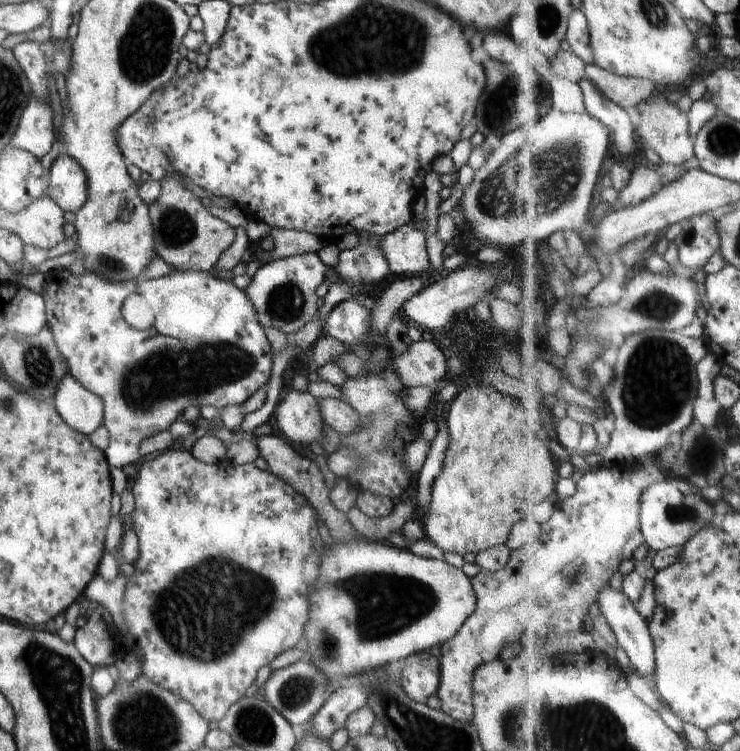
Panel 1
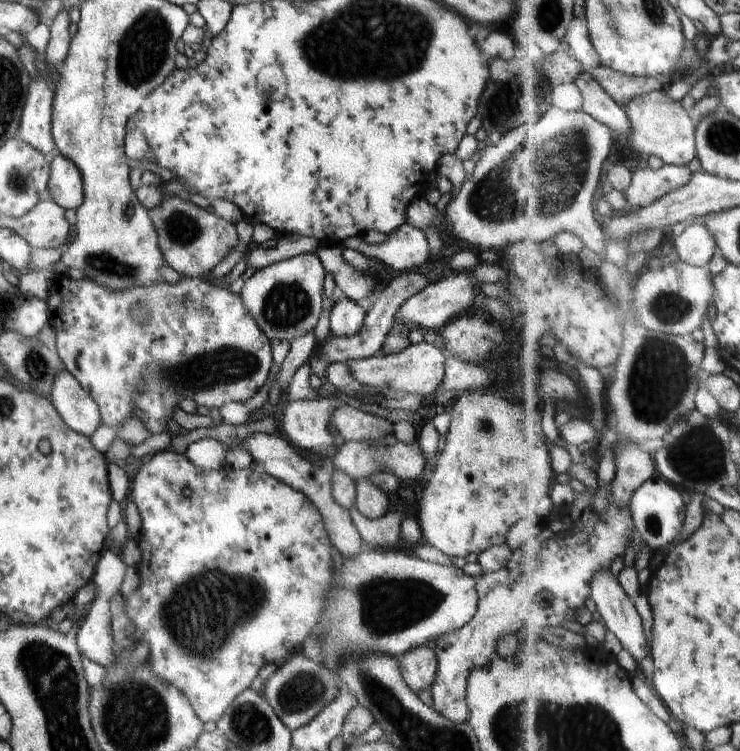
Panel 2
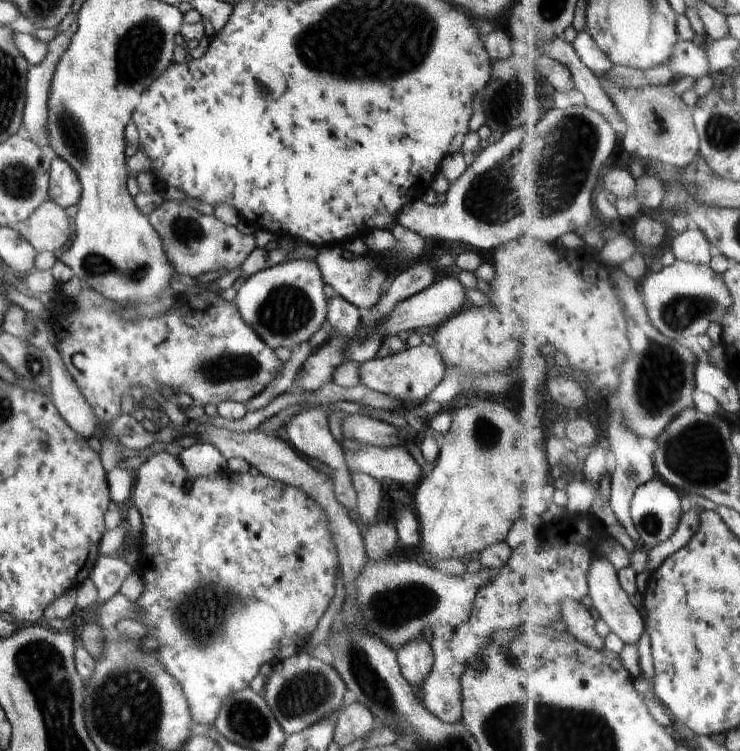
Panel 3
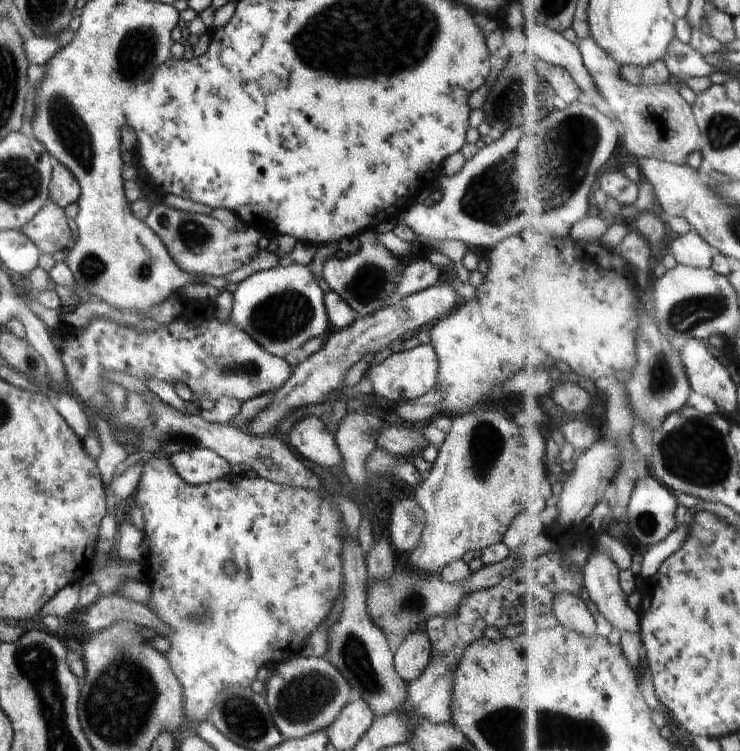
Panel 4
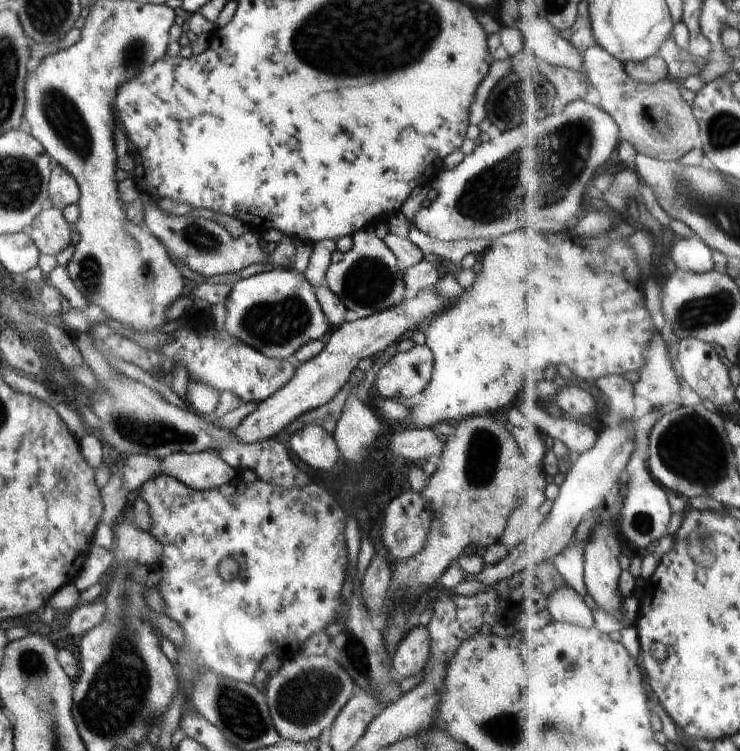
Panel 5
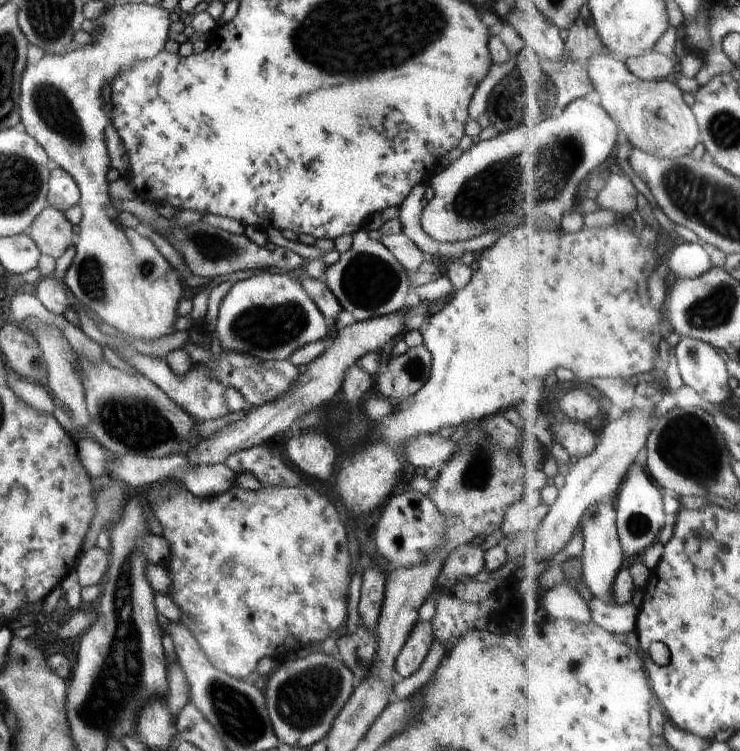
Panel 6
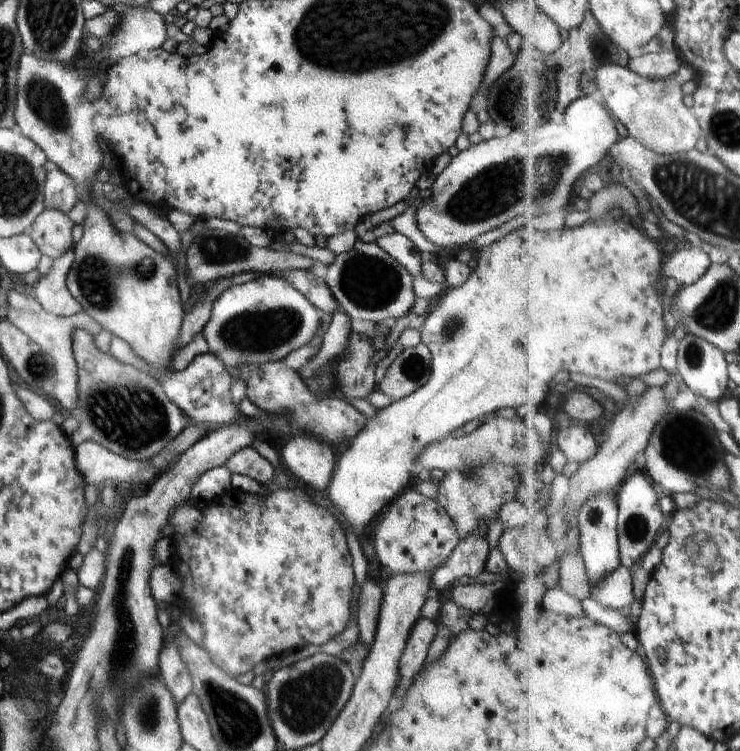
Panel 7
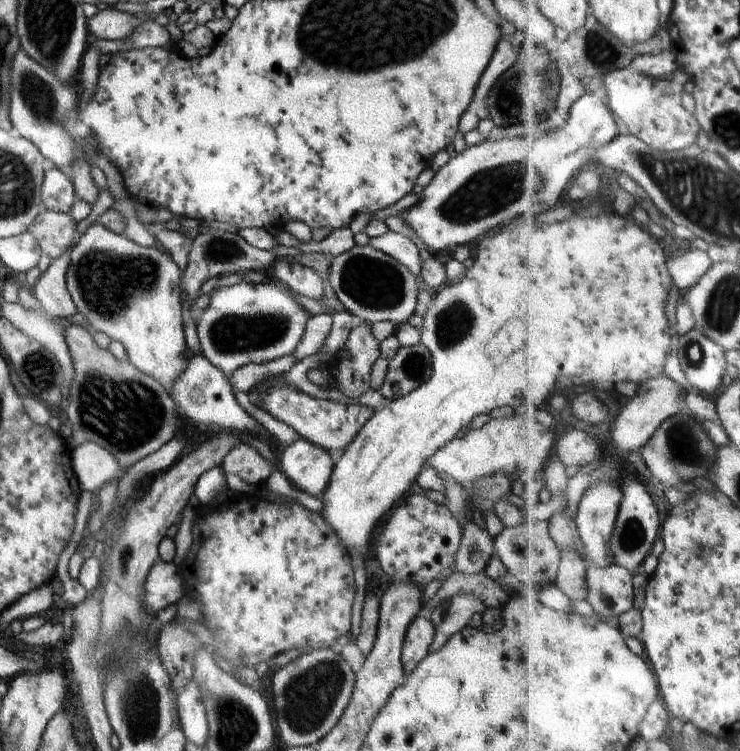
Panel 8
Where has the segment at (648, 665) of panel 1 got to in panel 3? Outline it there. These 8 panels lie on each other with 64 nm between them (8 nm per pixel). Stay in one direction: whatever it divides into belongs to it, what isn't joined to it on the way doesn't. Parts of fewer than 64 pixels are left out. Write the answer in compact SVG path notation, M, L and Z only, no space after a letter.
M598 557L594 562L593 569L589 576L590 596L593 599L594 607L599 611L600 617L610 625L624 644L638 644L647 631L647 622L638 609L636 601L626 592L621 582L619 571L607 557Z

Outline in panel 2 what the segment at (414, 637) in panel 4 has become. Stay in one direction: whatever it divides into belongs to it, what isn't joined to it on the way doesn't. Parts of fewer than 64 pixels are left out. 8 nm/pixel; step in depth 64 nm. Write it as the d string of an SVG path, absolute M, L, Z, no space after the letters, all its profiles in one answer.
M427 645L406 650L397 660L404 682L415 694L428 690L430 684L434 684L438 661L434 651Z

